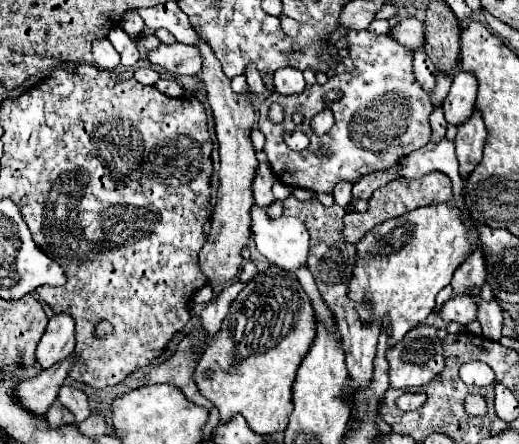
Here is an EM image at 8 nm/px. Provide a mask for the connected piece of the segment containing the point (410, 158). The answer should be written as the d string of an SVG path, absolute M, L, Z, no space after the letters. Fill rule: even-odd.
M443 139L441 143L433 145L427 143L425 147L411 151L399 165L399 179L419 179L431 171L445 173L453 183L453 199L457 207L463 206L463 179L459 179L459 165L455 159L455 143Z

